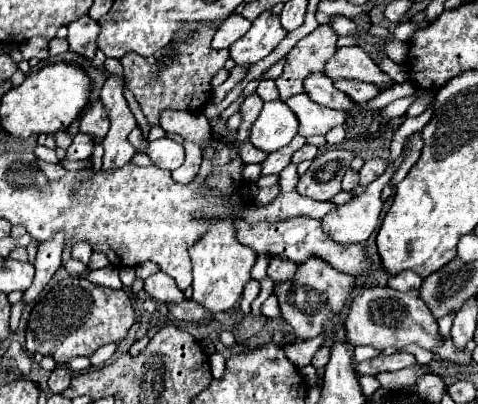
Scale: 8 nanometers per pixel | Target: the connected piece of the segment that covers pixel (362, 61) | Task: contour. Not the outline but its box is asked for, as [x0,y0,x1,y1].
[326,46,390,90]

